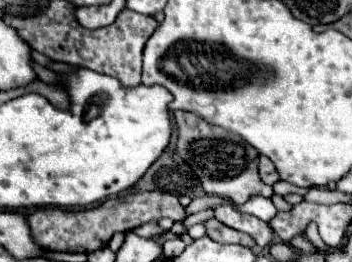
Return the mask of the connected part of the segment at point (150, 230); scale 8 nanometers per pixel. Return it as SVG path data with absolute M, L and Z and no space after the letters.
M150 221L150 223L144 223L142 227L136 227L134 233L140 237L156 237L156 235L164 235L166 231L158 225L158 221Z

